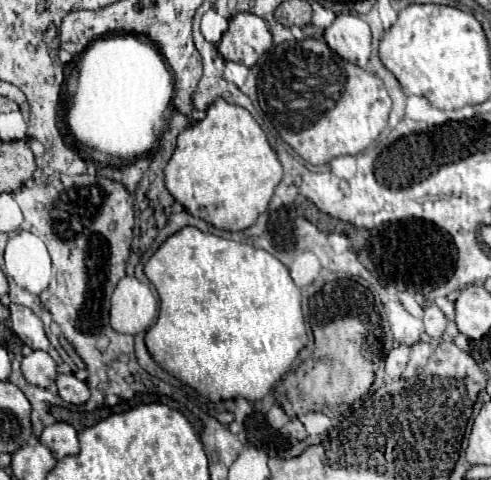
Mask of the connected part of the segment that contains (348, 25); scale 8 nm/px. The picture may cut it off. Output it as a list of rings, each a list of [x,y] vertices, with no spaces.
[[[339,14],[337,20],[325,28],[325,42],[341,58],[365,68],[371,56],[371,30],[365,20],[355,14]]]

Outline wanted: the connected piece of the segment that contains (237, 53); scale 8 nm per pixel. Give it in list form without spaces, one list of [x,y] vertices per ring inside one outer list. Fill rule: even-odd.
[[[239,12],[229,20],[229,28],[217,44],[217,50],[225,60],[241,62],[251,68],[271,44],[271,32],[265,20],[251,12]]]

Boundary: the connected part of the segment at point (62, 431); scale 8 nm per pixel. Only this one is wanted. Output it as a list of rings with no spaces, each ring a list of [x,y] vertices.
[[[55,422],[53,426],[47,426],[39,440],[53,452],[53,456],[57,460],[79,452],[77,430],[67,422]]]

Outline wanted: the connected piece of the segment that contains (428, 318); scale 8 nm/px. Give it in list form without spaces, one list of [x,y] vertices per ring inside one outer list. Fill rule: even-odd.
[[[433,304],[429,308],[425,308],[425,314],[423,314],[423,322],[425,322],[425,332],[439,340],[443,334],[445,334],[445,328],[447,328],[447,318],[445,314]]]

